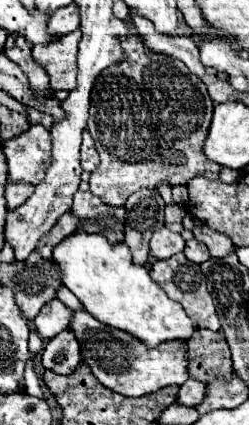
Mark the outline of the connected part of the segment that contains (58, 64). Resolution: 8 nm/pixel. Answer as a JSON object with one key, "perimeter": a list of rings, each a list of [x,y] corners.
{"perimeter":[[[73,31],[59,37],[53,43],[32,46],[32,56],[47,71],[53,91],[75,87],[75,79],[77,79],[75,59],[77,59],[79,39],[81,33]]]}

